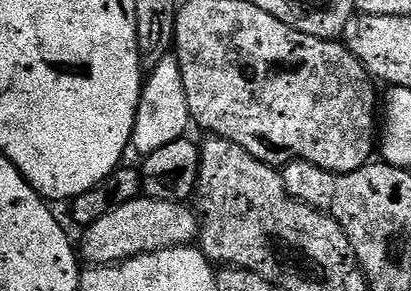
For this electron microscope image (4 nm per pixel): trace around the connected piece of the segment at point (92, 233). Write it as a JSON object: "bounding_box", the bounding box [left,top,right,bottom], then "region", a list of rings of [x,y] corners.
{"bounding_box":[80,197,200,264],"region":[[[139,197],[113,207],[100,221],[85,228],[80,255],[87,264],[123,263],[137,255],[163,251],[169,247],[188,247],[197,240],[200,220],[193,206]]]}

